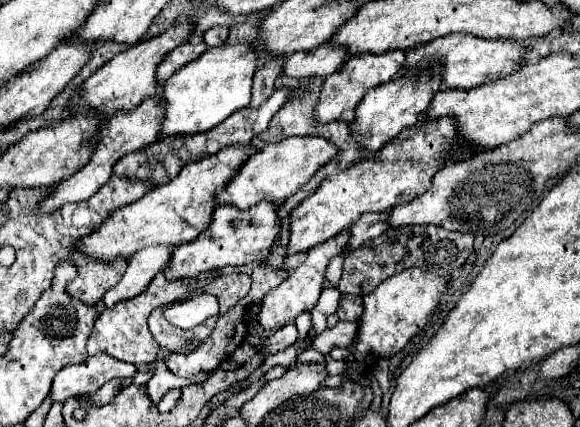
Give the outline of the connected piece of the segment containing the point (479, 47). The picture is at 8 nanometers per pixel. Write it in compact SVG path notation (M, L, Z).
M448 35L424 45L418 45L410 51L406 51L406 69L418 69L420 59L440 59L442 65L442 81L446 87L452 89L470 89L488 81L496 81L500 77L506 77L520 69L520 63L526 59L526 49L520 47L514 41L494 41L494 39L482 39L472 35Z

